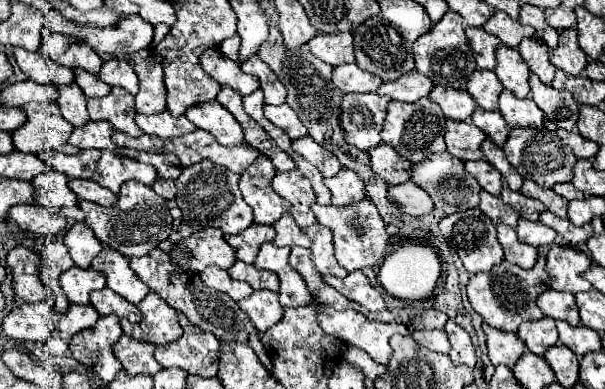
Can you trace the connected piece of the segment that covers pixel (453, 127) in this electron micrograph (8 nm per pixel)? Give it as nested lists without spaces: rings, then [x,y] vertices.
[[[447,119],[447,133],[445,133],[447,151],[461,161],[483,159],[481,143],[485,141],[485,137],[487,135],[481,129],[477,129],[471,121]]]

